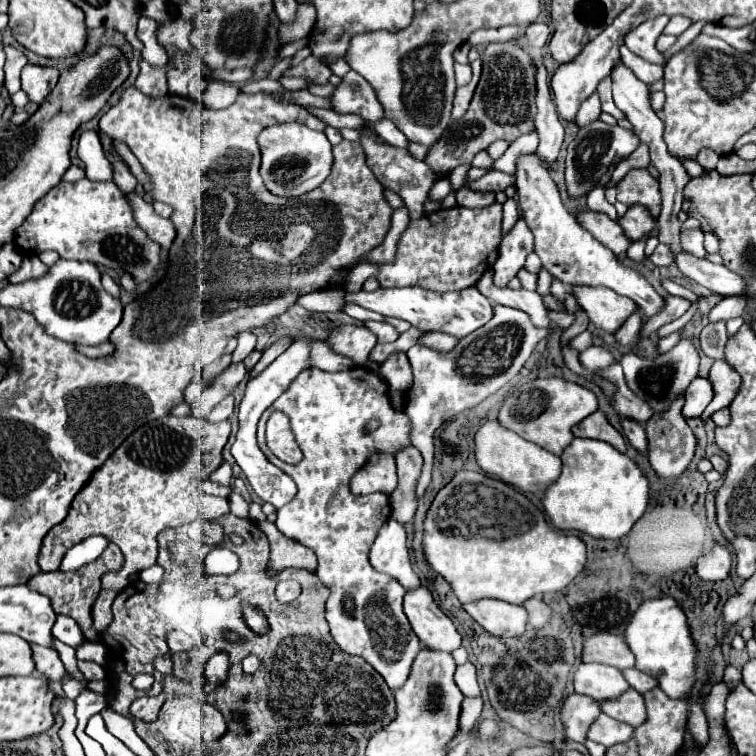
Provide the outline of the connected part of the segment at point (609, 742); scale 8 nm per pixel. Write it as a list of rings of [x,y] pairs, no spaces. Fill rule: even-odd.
[[[601,714],[589,728],[587,732],[587,740],[593,740],[593,742],[599,742],[603,746],[613,746],[613,744],[619,744],[619,742],[627,742],[631,738],[635,728],[619,722],[619,720],[613,720],[605,714]]]

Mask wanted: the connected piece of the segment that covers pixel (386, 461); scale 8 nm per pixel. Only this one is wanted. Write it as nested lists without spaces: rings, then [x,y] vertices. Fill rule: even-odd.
[[[389,452],[371,454],[367,466],[363,466],[351,480],[353,494],[371,494],[371,492],[391,494],[395,486],[397,486],[395,458]]]

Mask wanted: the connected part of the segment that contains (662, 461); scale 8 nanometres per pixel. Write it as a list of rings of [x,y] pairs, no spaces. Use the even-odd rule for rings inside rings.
[[[683,400],[675,402],[675,406],[667,410],[667,414],[653,414],[651,422],[647,422],[645,426],[647,440],[649,440],[649,462],[663,482],[677,482],[681,474],[687,470],[695,452],[695,436],[681,416],[681,406]]]

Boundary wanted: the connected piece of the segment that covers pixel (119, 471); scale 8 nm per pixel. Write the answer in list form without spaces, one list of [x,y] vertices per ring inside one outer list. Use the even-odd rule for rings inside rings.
[[[165,416],[157,422],[149,422],[141,426],[91,476],[87,486],[83,486],[83,490],[75,496],[69,516],[61,524],[51,528],[49,534],[43,538],[41,556],[39,556],[39,566],[43,572],[59,570],[65,552],[93,534],[107,536],[111,542],[115,542],[123,550],[125,566],[118,571],[105,573],[101,577],[101,587],[109,590],[101,590],[93,604],[93,612],[91,612],[93,628],[107,628],[111,624],[113,620],[111,606],[119,594],[117,590],[121,590],[127,584],[127,576],[155,564],[157,552],[159,552],[157,534],[161,530],[177,528],[201,518],[201,512],[183,510],[189,506],[203,504],[201,500],[179,500],[179,498],[195,498],[197,494],[203,496],[199,486],[223,462],[221,450],[229,434],[231,434],[229,418],[223,422],[207,422],[207,420],[197,420],[193,416],[187,416],[187,418]],[[197,452],[203,452],[201,470],[175,470],[175,466],[179,464],[185,464],[185,462],[189,464],[189,460]],[[177,476],[181,480],[185,478],[183,492],[171,492],[173,478]],[[187,484],[191,484],[191,490],[187,490]]]

